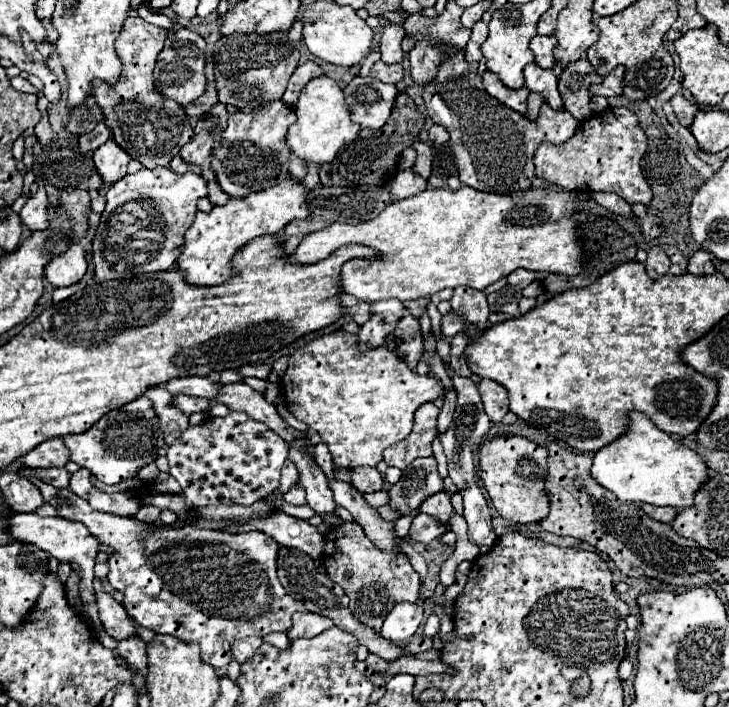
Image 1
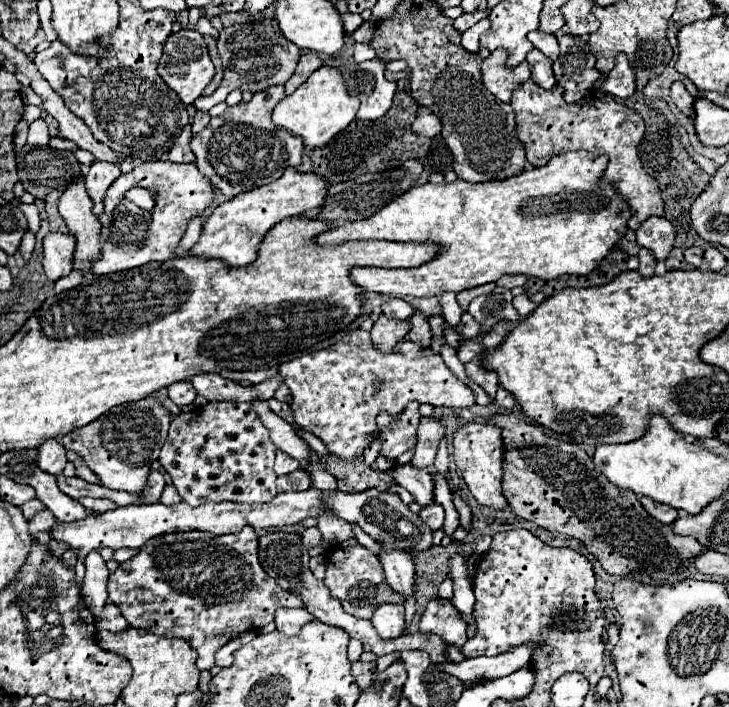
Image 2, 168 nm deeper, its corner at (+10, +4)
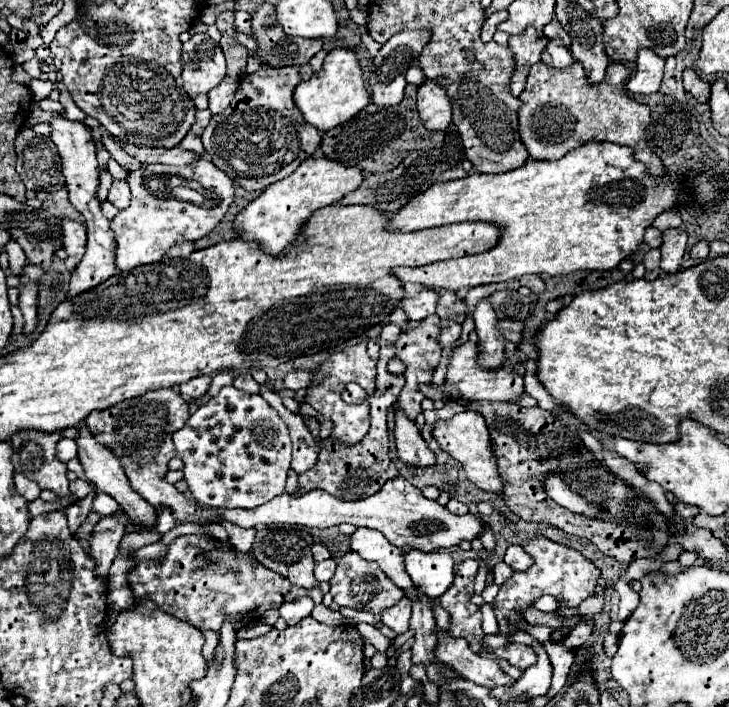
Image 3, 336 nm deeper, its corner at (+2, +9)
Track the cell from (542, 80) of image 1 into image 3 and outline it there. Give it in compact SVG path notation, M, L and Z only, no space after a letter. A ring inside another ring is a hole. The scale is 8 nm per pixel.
M549 40L545 52L541 54L541 62L551 66L551 68L569 68L573 64L573 58L569 54L569 48L565 48L561 42L557 40Z

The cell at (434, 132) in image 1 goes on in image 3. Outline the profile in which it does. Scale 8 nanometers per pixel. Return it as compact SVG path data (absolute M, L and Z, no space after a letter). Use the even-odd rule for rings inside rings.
M425 80L419 86L417 112L427 130L445 130L451 124L451 102L433 80Z

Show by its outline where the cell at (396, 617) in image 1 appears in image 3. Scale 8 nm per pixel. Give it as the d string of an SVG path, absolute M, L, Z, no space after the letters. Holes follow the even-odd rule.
M401 598L395 606L381 612L381 622L389 626L395 634L403 634L409 630L409 616L411 616L409 598Z

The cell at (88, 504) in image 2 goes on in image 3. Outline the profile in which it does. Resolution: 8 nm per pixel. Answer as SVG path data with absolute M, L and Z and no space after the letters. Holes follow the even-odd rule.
M97 492L95 500L93 500L93 510L99 512L101 516L109 516L109 514L113 514L113 512L119 510L119 504L117 504L109 494Z

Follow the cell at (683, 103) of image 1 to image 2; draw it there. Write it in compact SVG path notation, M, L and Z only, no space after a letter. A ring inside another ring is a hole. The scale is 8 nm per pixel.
M675 81L671 85L671 101L689 117L695 117L695 109L693 109L693 103L695 99L691 97L691 93L685 89L685 85L681 81Z

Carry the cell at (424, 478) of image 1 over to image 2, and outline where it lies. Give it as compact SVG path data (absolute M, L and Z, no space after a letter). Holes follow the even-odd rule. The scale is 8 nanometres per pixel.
M421 417L419 429L417 429L417 445L415 445L415 457L411 459L411 465L419 465L419 469L427 469L437 453L439 441L445 437L445 423L437 417Z

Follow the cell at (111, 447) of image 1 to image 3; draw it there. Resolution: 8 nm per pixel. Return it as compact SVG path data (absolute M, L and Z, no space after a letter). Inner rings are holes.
M167 388L147 392L141 398L125 400L101 412L91 412L85 418L85 426L99 444L113 450L113 454L121 460L121 466L135 492L139 492L151 506L169 506L179 520L187 520L195 512L195 504L191 504L173 484L165 480L167 462L175 456L171 434L179 430L187 418L187 402L175 390Z

